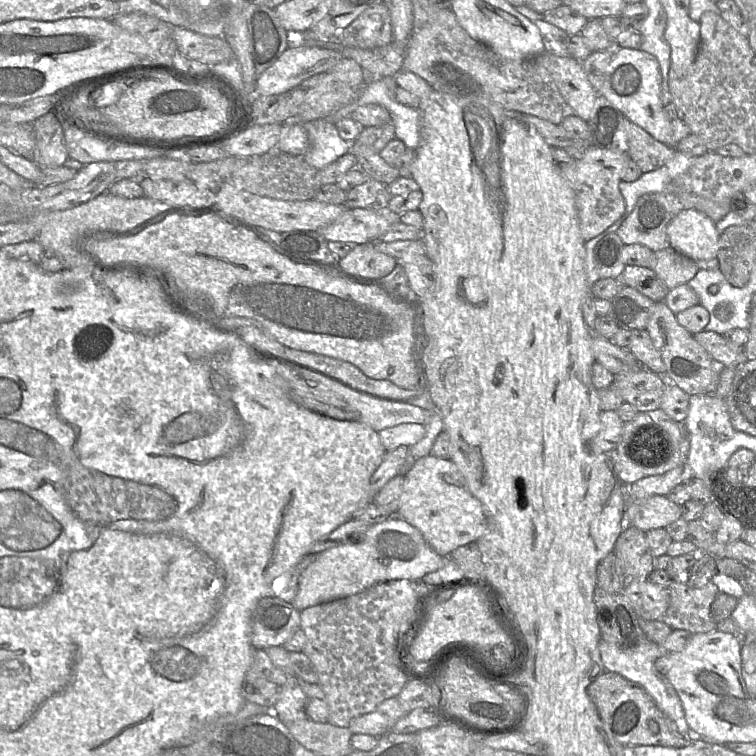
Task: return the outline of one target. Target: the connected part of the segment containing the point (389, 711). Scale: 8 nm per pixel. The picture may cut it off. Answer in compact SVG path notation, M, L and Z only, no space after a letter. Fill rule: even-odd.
M391 697L381 702L373 711L353 719L348 728L353 734L380 737L389 732L406 713L398 697Z

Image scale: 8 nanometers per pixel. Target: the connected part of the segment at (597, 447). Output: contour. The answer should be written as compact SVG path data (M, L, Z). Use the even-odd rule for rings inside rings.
M615 410L602 412L600 424L599 432L588 443L588 450L593 454L608 453L614 450L621 440L624 423Z

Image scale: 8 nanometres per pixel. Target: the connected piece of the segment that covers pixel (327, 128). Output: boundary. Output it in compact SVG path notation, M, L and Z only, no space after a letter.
M317 119L304 123L310 148L303 156L307 163L318 170L326 167L351 150L351 143L340 137L330 119Z

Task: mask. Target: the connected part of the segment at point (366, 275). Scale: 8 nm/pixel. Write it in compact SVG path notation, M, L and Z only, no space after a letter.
M375 242L352 245L351 251L337 262L341 272L366 283L378 281L387 276L397 265L398 260L380 252Z

